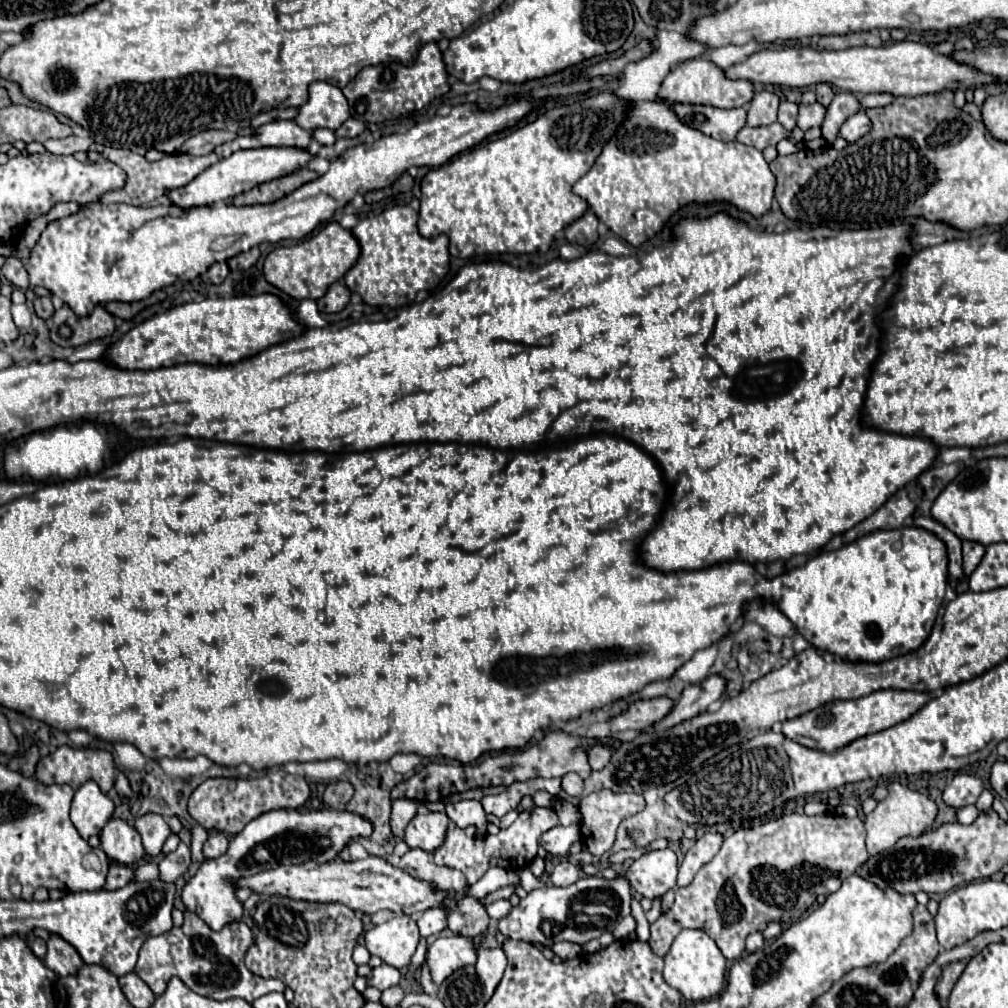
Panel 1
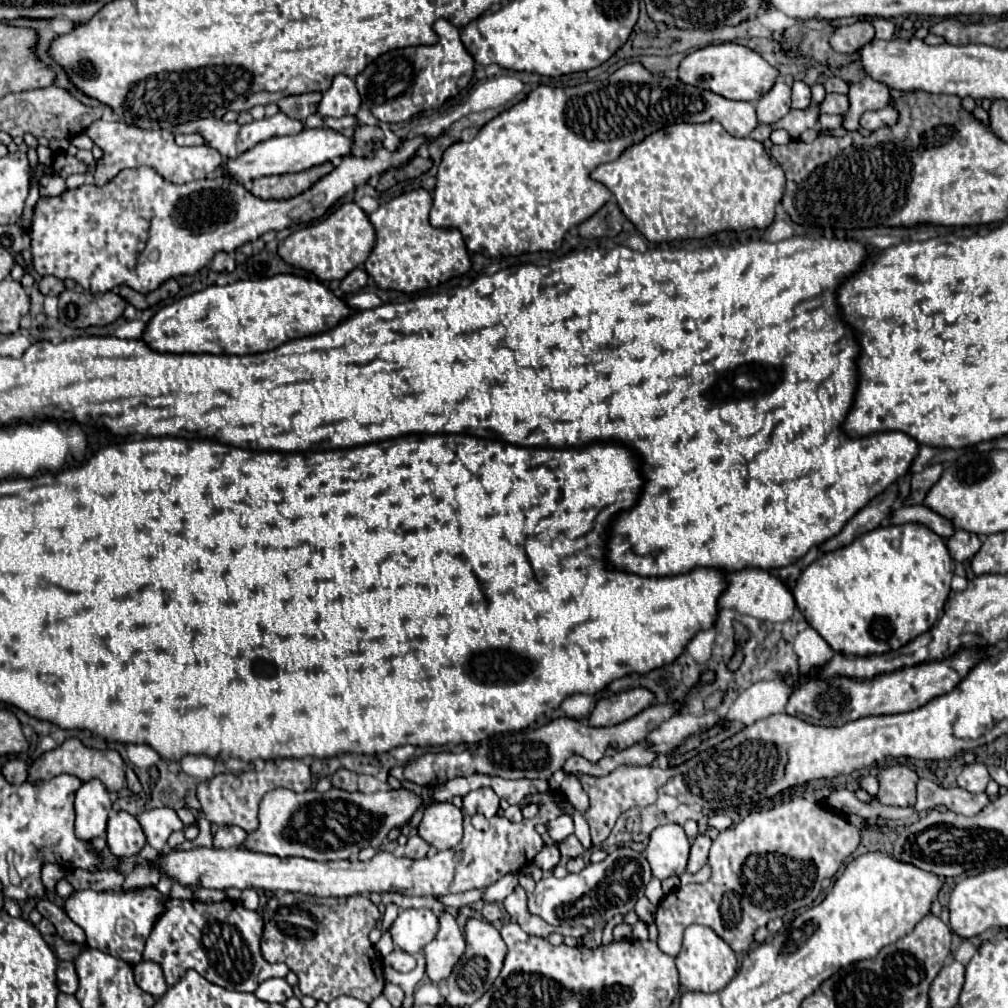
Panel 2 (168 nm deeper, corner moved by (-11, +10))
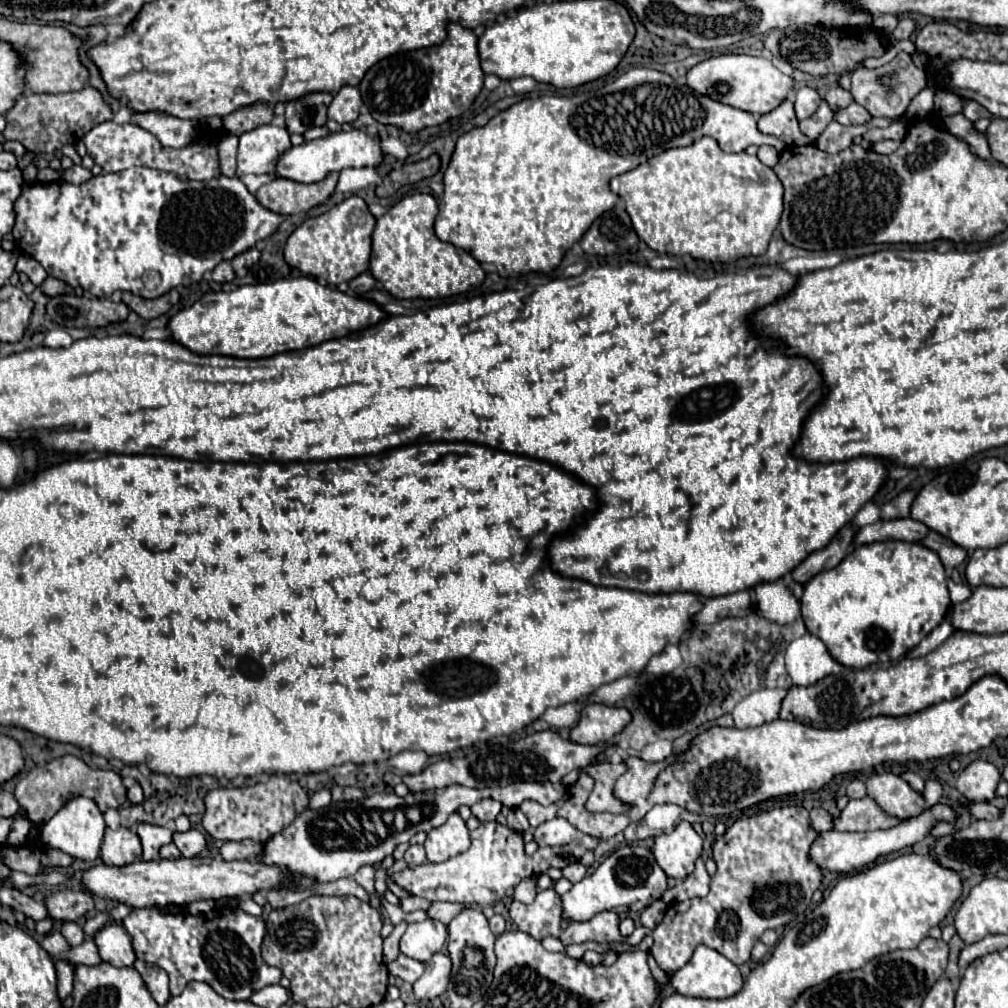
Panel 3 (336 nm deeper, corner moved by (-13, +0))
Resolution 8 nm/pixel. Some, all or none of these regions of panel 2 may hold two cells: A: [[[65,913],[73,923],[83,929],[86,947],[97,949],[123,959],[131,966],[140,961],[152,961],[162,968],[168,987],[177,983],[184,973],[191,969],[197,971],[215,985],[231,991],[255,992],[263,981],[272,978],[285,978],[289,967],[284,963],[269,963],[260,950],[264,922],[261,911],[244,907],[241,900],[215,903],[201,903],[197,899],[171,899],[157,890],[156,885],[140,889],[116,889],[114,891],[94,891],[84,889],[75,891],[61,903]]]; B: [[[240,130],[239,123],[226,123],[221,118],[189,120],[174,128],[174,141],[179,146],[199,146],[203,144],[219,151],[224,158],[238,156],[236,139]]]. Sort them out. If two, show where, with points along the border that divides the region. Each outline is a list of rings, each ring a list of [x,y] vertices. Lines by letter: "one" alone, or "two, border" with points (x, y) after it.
A: two, border (168, 898), (166, 902), (167, 908), (156, 919), (145, 939), (141, 954), (142, 959)
B: two, border (174, 133), (196, 132), (205, 143)

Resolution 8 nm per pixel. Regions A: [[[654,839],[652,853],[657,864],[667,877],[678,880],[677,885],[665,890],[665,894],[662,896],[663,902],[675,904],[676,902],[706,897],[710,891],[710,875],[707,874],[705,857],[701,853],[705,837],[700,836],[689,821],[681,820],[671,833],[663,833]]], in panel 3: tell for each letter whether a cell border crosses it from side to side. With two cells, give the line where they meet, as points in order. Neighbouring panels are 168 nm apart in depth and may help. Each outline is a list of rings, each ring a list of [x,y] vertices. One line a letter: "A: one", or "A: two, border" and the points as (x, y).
A: two, border (702, 857), (700, 856), (694, 862), (694, 868), (683, 879), (678, 881)

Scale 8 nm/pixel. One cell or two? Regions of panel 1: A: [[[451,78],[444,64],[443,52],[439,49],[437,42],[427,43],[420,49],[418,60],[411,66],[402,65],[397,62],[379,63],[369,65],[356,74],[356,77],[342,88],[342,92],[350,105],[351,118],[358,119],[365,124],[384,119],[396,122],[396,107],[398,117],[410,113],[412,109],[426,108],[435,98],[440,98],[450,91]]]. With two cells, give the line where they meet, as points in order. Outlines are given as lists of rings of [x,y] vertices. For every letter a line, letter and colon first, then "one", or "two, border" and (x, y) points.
A: one

